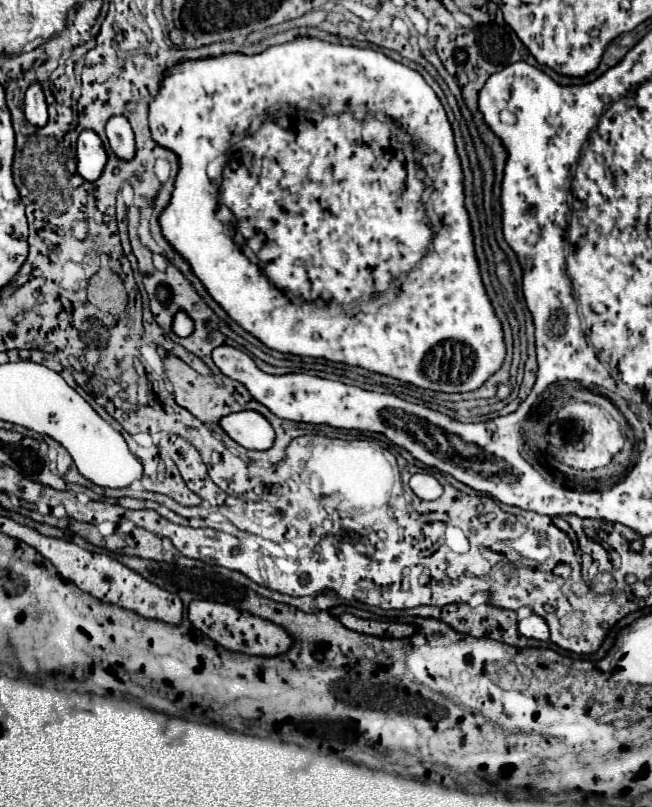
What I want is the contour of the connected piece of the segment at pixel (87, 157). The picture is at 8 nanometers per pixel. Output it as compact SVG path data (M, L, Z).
M85 129L77 139L77 171L83 179L93 183L99 179L107 163L107 151L103 141L91 129Z

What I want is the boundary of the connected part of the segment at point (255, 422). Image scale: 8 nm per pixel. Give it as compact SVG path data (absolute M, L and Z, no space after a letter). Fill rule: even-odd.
M239 411L221 417L219 427L245 449L269 449L275 439L271 423L257 411Z

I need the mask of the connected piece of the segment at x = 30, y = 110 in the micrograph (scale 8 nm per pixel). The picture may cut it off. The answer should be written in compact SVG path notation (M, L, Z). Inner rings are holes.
M33 83L25 93L25 117L37 127L43 127L47 123L47 103L39 83Z

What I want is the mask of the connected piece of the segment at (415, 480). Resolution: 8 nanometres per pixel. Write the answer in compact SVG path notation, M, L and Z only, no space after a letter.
M415 473L409 481L413 493L425 501L437 500L443 494L443 487L430 473Z

